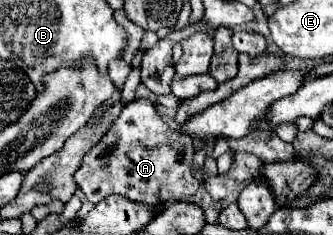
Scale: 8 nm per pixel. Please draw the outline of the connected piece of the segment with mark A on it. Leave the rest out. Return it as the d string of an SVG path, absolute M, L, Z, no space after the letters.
M139 99L123 107L109 133L83 157L75 181L87 201L95 205L107 195L123 195L135 203L157 207L197 193L193 155L193 141L179 135L179 125L167 125L147 99Z

